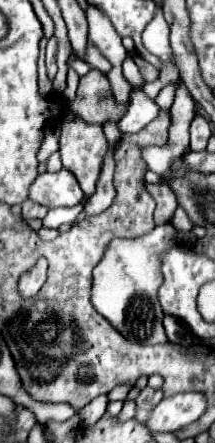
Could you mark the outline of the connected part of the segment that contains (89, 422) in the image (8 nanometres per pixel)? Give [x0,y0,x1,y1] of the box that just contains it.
[79,397,107,427]

